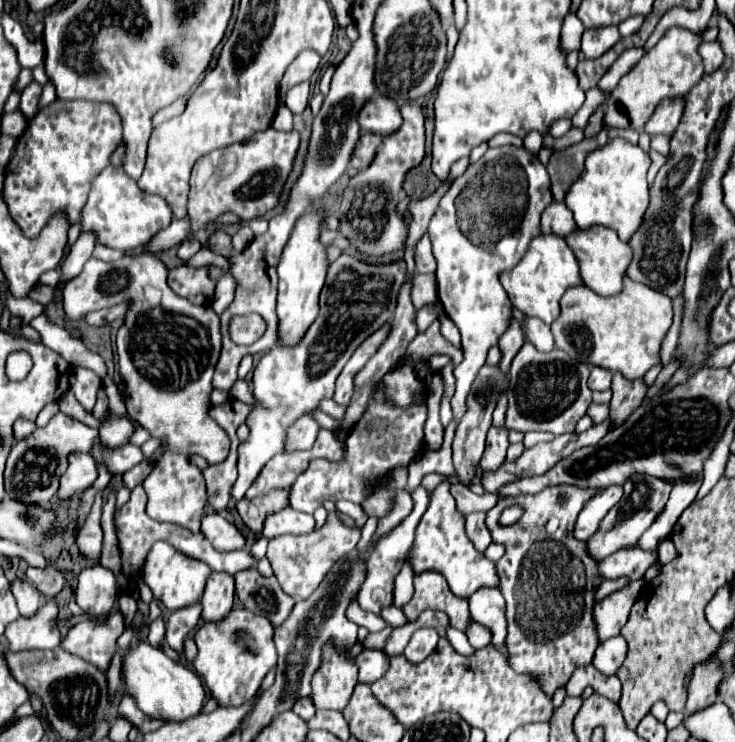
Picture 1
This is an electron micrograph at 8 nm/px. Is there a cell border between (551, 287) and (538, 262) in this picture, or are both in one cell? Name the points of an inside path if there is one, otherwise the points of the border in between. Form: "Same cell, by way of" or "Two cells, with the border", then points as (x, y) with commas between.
Same cell, by way of (527, 276)

